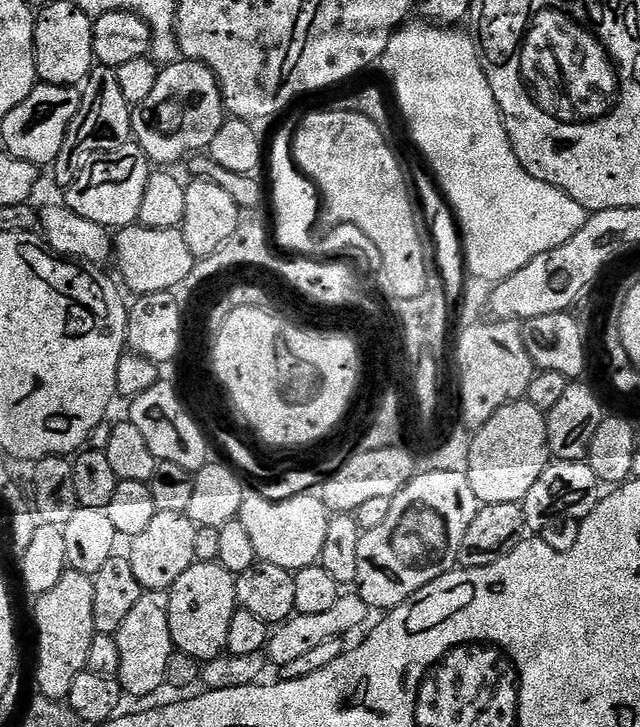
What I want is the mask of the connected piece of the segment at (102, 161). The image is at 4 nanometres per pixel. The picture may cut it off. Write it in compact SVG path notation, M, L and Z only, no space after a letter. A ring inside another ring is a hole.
M129 142L113 152L100 152L81 168L76 180L67 185L66 207L90 222L98 222L103 228L119 230L138 221L138 209L142 206L142 193L150 171L150 161L140 145Z

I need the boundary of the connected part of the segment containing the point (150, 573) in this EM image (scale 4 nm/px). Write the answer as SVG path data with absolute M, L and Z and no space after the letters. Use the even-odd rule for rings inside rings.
M157 512L142 534L131 537L132 549L127 549L126 555L143 588L149 592L167 592L178 578L182 578L182 574L186 574L186 570L190 570L192 564L197 563L194 554L196 530L196 524L187 514Z

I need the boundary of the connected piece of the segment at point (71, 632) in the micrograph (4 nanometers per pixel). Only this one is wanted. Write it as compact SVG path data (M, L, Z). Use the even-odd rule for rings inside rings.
M69 568L58 583L36 601L36 684L39 695L67 701L70 686L86 671L90 642L98 634L94 626L94 582L92 577Z

